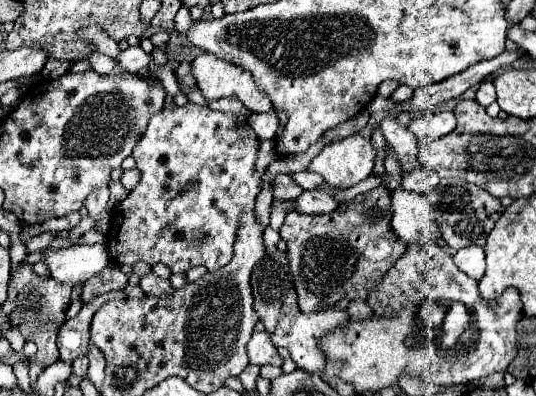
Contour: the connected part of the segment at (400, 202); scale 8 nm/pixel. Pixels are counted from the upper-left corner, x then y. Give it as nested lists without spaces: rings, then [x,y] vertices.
[[[398,187],[396,191],[390,191],[390,211],[394,233],[408,245],[436,243],[436,239],[440,237],[434,219],[434,207],[428,195]]]

